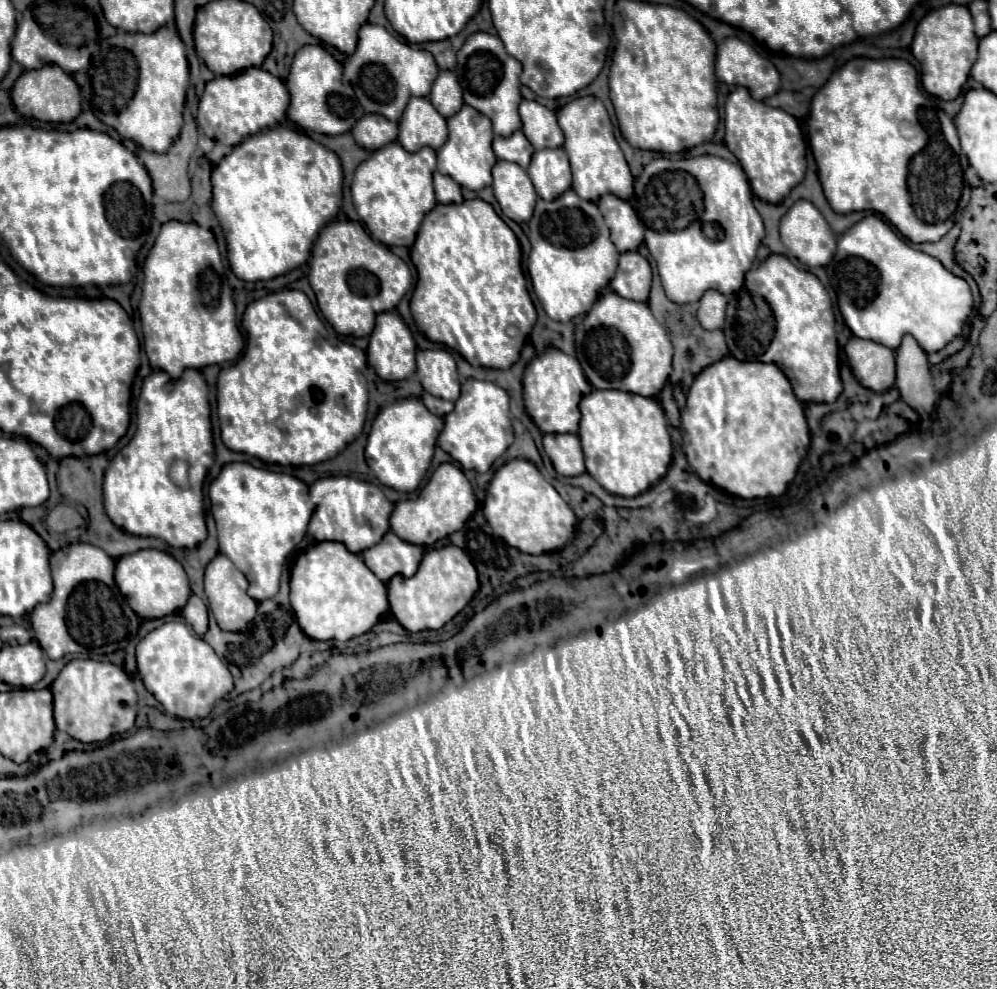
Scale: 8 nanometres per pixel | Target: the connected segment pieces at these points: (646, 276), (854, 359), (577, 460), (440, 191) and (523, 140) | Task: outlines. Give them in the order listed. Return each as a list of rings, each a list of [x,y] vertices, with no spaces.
[[[625,251],[619,257],[619,267],[611,279],[611,289],[631,301],[647,301],[651,287],[649,261],[637,251]]]
[[[851,337],[845,353],[857,381],[877,393],[889,391],[895,383],[895,355],[881,343]]]
[[[543,435],[543,447],[559,475],[575,477],[585,473],[583,453],[577,435]]]
[[[435,171],[433,183],[435,183],[435,195],[439,203],[461,203],[463,201],[459,183],[455,183],[449,175],[441,175]]]
[[[513,131],[507,137],[495,137],[493,139],[493,151],[495,151],[497,159],[517,163],[523,169],[529,165],[531,155],[533,155],[533,147],[527,141],[527,137],[523,135],[523,131]]]

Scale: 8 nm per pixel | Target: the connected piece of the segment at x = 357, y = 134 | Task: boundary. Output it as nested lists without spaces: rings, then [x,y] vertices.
[[[367,113],[351,129],[357,145],[363,149],[379,149],[397,139],[397,123],[375,113]]]

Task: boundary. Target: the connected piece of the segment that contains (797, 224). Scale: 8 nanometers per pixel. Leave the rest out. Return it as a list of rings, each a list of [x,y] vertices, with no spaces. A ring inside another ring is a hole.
[[[797,201],[781,219],[779,223],[779,235],[783,245],[789,249],[789,253],[799,259],[807,267],[821,267],[827,265],[835,253],[835,233],[829,229],[827,221],[819,213],[819,209],[811,201]]]

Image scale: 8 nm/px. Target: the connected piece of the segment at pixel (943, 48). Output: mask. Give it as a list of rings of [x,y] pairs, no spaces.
[[[951,3],[927,13],[919,21],[915,39],[911,43],[911,53],[921,65],[923,89],[939,99],[955,99],[961,93],[961,87],[969,77],[969,69],[977,59],[977,43],[979,39],[973,31],[973,19],[965,5]]]

